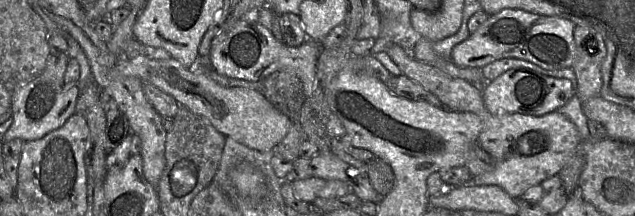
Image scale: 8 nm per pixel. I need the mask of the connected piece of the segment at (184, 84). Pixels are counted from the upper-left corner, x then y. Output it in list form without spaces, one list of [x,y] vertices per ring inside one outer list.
[[[141,55],[132,60],[118,59],[115,72],[158,87],[175,98],[181,106],[204,117],[225,137],[229,136],[251,149],[273,150],[286,136],[292,123],[260,92],[244,87],[220,86],[207,75],[189,70],[174,58],[156,60]]]

